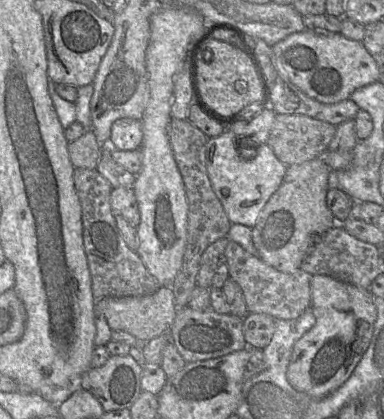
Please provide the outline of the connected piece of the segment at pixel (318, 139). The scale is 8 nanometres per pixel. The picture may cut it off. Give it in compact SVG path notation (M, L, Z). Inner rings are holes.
M277 114L267 144L286 166L321 157L336 126L307 115Z

